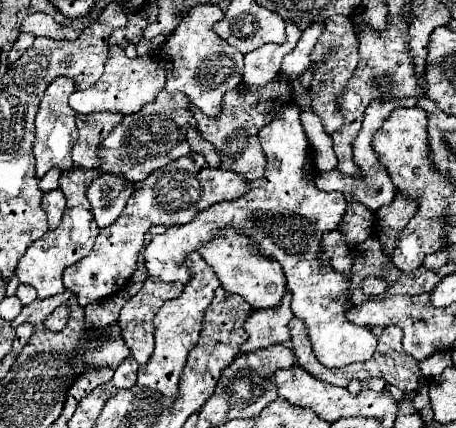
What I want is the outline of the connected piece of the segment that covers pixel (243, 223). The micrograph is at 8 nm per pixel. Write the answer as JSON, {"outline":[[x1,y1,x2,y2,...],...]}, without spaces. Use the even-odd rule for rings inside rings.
{"outline":[[296,103,284,105,278,119,260,129,258,139,268,157,264,177,250,181,250,189,242,197,236,197,236,201,216,203,200,211,190,223,168,227,164,235,156,235,144,249,148,273,162,281,186,283,190,271,184,265,184,255,196,251,202,241,210,241,216,229,236,227,250,235,266,257,282,265,294,295,292,313,304,321,316,359,328,369,368,361,376,351,378,339,368,327,358,327,344,317,350,307,350,281,316,259,322,233,338,227,346,211,346,199,338,191,324,193,314,185,314,179,306,179,302,167,308,159,308,137,300,125]]}

